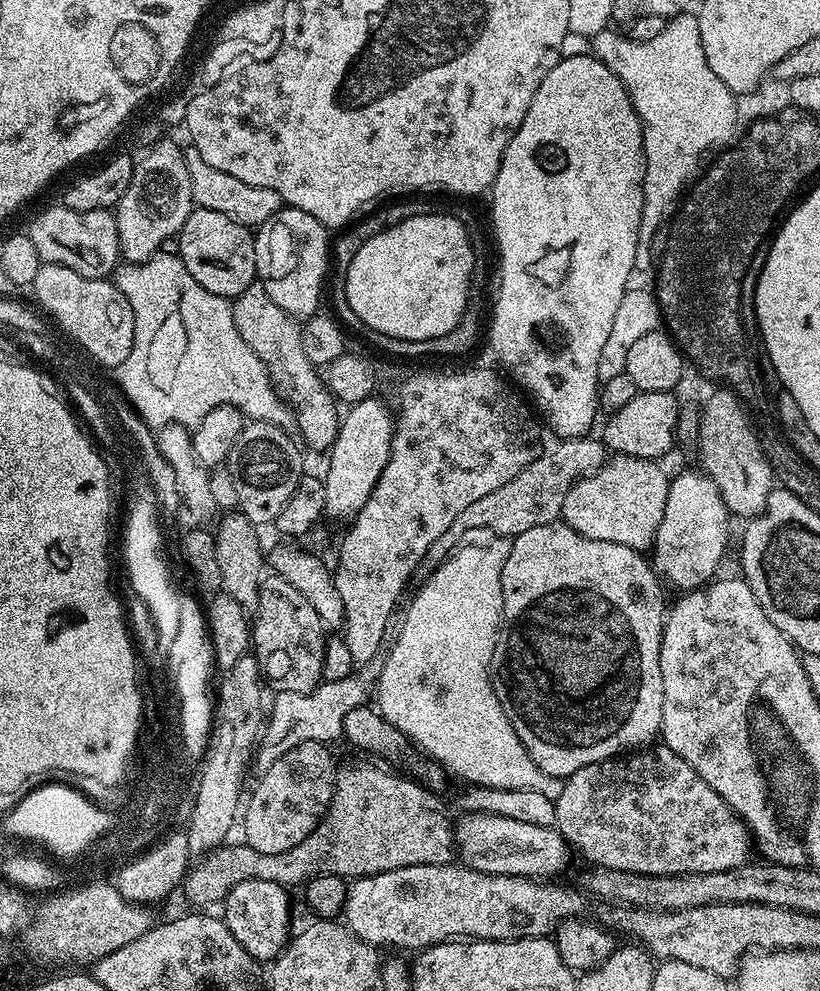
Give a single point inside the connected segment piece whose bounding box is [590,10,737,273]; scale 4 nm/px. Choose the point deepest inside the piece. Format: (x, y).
(686, 110)

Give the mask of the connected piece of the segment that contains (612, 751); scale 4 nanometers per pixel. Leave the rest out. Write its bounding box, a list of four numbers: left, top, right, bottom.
[492,522,666,778]

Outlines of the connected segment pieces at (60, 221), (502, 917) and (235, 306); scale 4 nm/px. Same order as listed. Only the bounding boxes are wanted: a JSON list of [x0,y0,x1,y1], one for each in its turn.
[[26,206,121,278],[342,862,586,950],[231,282,340,450]]

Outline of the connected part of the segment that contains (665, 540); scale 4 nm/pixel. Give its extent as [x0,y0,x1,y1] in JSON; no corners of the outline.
[650,472,728,590]

